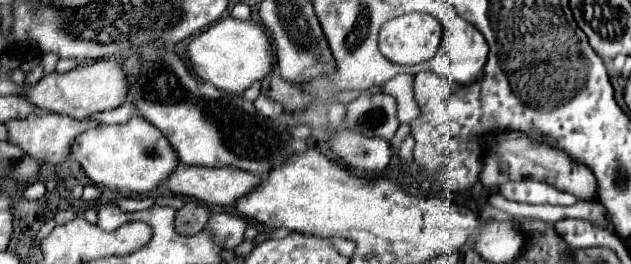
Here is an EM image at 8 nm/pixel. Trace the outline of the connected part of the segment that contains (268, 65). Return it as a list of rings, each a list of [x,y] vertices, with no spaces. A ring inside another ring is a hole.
[[[235,17],[221,19],[199,37],[195,37],[189,43],[189,59],[197,77],[233,95],[241,95],[255,81],[263,81],[275,69],[273,43],[267,31],[259,23],[241,21]]]

